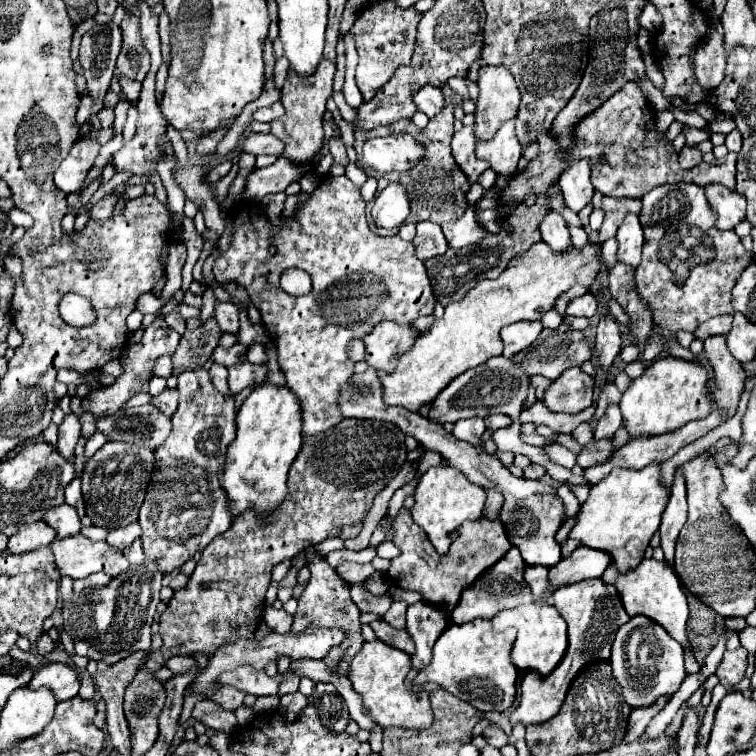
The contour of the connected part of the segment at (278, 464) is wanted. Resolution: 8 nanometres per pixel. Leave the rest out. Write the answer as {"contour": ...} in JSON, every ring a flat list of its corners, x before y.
{"contour":[[258,385,242,403,236,423,238,433,236,439,228,445,226,463,220,473,220,485,226,491,232,517,252,509,260,513,260,519,268,519,268,515,276,511,288,493,288,469,302,447,300,401,288,387]]}

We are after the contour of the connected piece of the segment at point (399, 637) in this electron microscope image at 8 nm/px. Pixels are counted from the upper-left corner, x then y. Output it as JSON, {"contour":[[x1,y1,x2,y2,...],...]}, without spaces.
{"contour":[[378,619,378,621,372,621,370,623,370,627,374,629,374,633,376,633,376,637,380,639,380,641,384,641,384,643,388,643,390,647,396,647,396,649,400,649,400,651,404,651,404,653,408,653,408,655,412,655,414,653,414,641,412,641,412,637,408,635,408,631,406,629,394,629,394,627,390,627,384,619]]}

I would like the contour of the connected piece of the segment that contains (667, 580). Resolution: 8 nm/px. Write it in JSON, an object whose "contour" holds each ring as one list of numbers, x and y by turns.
{"contour":[[644,559,636,569,628,571,628,573,618,573,616,567,610,565,604,571,602,581,606,585,614,585,618,589,622,605,630,617,646,615,648,619,660,623,678,643,682,643,682,645,688,643,688,637,686,637,686,621,688,621,686,595,682,591,682,585,680,585,674,569,670,569,666,563,656,561,656,559]]}

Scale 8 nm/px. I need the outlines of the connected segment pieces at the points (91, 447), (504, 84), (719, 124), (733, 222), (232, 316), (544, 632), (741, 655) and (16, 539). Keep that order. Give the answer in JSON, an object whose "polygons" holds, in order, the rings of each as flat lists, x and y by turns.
{"polygons":[[[96,430,95,433,88,439,84,448,84,461,87,461,96,451,98,451,106,442,108,438]],[[482,67,478,73,478,103,476,103,476,123,474,135,480,141,488,141,502,127,504,121,514,119,520,93,512,73,506,67]],[[716,113,714,119,708,123,708,129,712,133,724,133,724,135,728,135,734,127,736,127,736,123,730,113]],[[706,185,706,195,718,213,720,229,734,229,740,221,746,219,746,197,738,191,730,191,724,185]],[[220,303,220,305,216,305,214,317,216,317,216,321,218,321,218,327,220,327,224,333,232,333,232,335,238,333,238,329,240,329,240,319,238,319,238,309,236,309,236,305,232,305,232,303]],[[530,603,520,605,510,611,510,623,518,629,518,637,514,641,512,659,518,669,536,669,540,675,548,675,564,657,568,639,566,639,566,623,550,603]],[[738,647,736,651,728,651,728,655,724,657,716,675,720,677,720,683,726,689,730,689,744,679,746,665,748,665,748,651,744,647]],[[36,521,30,525,22,525,18,535,12,535,8,541,8,551,10,553,26,553,40,549,44,545,50,545,56,539,56,531,52,531,50,525,44,521]]]}

